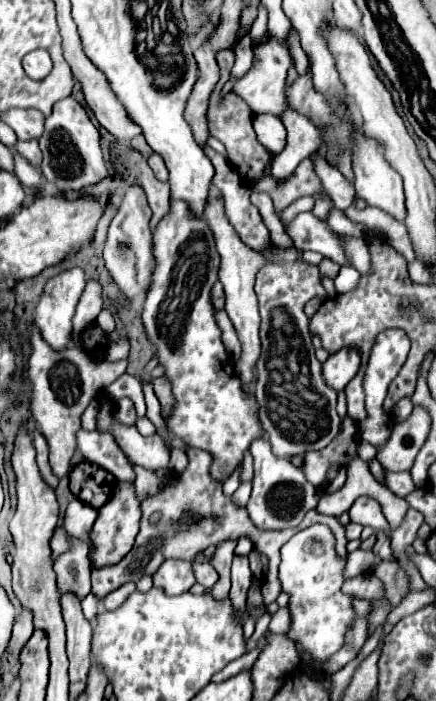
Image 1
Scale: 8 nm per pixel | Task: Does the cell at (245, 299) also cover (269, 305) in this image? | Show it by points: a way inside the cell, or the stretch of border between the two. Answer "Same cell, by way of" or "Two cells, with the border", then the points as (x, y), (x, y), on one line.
Two cells, with the border (259, 359), (261, 355), (261, 339), (259, 336), (261, 317), (258, 300), (254, 293), (254, 281), (256, 273), (260, 271), (265, 263), (261, 252)

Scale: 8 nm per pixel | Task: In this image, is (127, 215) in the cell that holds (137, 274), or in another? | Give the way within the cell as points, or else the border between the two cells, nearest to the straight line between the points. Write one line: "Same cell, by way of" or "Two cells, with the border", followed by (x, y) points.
Same cell, by way of (136, 246)

